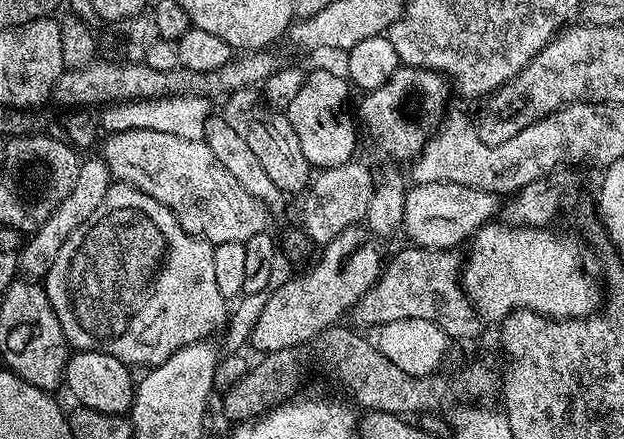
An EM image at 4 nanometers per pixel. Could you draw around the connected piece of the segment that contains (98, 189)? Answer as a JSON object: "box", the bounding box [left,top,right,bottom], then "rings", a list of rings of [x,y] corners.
{"box":[19,159,114,278],"rings":[[[82,159],[78,163],[75,186],[71,186],[71,194],[67,194],[67,198],[63,198],[63,202],[53,211],[51,218],[47,218],[47,222],[43,222],[43,226],[28,237],[29,245],[23,250],[20,249],[19,268],[26,277],[44,278],[48,274],[55,258],[59,258],[59,250],[63,250],[63,242],[67,242],[69,235],[79,226],[83,226],[83,222],[91,218],[91,214],[95,214],[103,198],[107,198],[107,190],[112,183],[114,178],[109,173],[104,159]]]}

